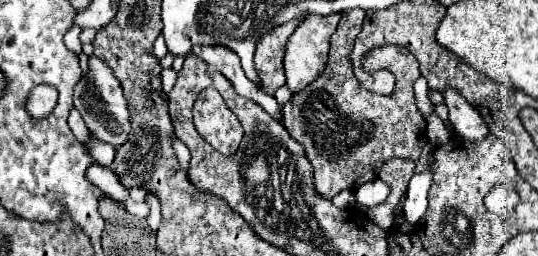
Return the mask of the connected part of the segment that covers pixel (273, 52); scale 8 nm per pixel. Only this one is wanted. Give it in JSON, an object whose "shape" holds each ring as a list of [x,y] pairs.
{"shape":[[[290,20],[278,28],[274,28],[272,32],[268,32],[266,36],[262,36],[258,48],[256,48],[256,58],[254,58],[254,66],[260,78],[258,88],[264,94],[274,96],[274,92],[286,84],[286,76],[284,76],[284,48],[286,42],[290,38],[290,34],[296,30],[296,26],[300,24],[300,20]]]}

